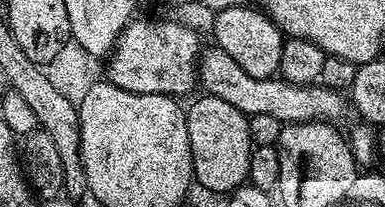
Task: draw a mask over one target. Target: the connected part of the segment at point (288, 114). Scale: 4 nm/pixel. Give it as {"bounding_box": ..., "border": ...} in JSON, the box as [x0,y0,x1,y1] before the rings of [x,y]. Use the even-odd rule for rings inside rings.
{"bounding_box":[198,46,348,124],"border":[[[217,46],[203,47],[198,57],[198,78],[203,93],[221,98],[231,106],[236,106],[246,117],[268,114],[287,124],[309,124],[311,122],[338,122],[348,112],[348,104],[343,93],[323,88],[321,84],[289,84],[281,78],[252,78],[244,74],[240,66],[224,50]],[[343,100],[343,101],[342,101]]]}

